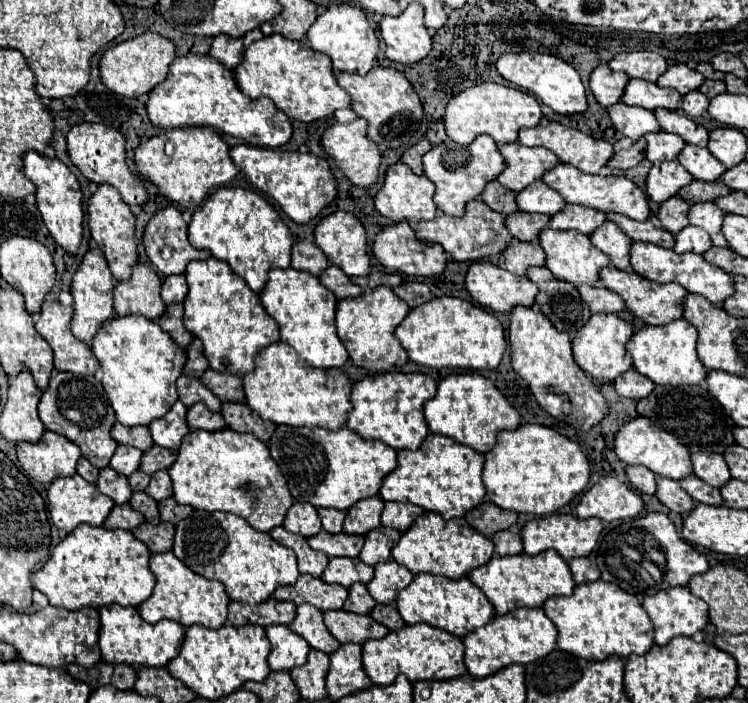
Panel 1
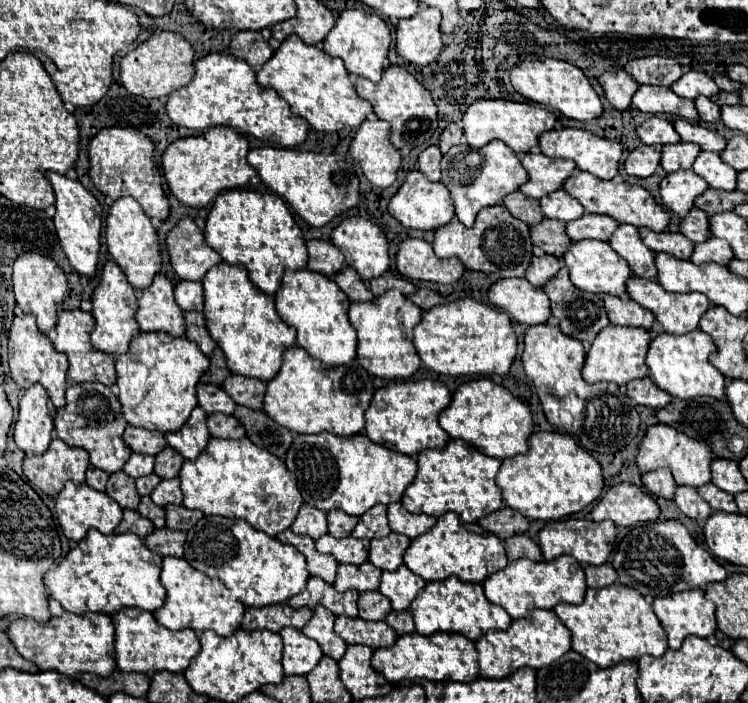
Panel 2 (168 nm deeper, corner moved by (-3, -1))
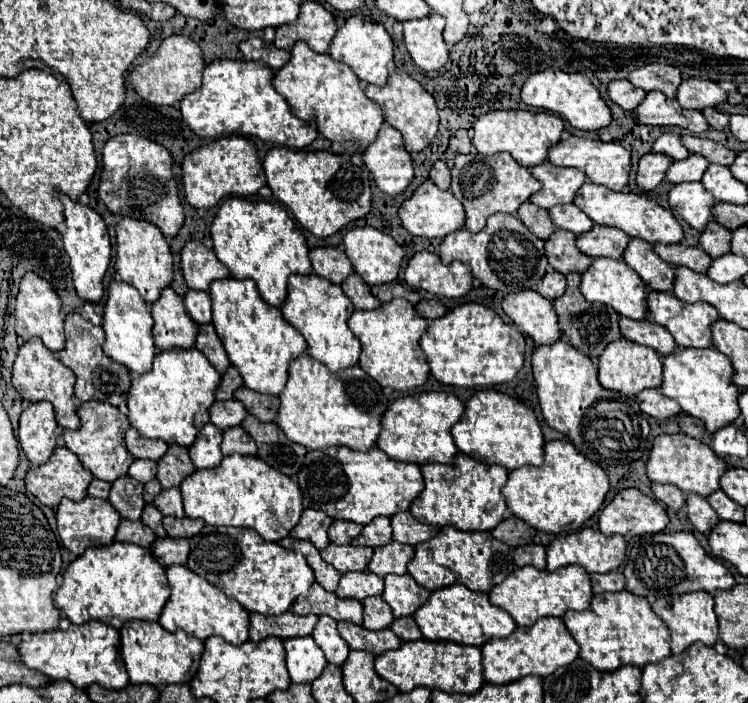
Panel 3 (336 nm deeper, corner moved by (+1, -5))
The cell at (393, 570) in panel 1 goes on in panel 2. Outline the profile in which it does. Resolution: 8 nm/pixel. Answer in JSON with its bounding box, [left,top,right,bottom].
[380,566,426,610]

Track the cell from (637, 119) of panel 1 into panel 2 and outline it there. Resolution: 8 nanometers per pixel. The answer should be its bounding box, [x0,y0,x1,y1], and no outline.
[638,116,680,144]

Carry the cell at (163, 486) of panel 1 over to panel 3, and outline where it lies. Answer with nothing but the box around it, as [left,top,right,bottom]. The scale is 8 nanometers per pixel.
[154,488,184,518]

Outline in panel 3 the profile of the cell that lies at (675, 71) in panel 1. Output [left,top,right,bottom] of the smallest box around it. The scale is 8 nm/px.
[676,77,726,110]

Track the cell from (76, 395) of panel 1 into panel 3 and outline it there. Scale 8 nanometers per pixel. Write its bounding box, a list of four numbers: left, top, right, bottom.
[62,402,134,482]

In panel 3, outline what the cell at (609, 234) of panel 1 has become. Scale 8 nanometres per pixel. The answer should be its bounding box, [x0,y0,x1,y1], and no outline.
[622,238,674,292]

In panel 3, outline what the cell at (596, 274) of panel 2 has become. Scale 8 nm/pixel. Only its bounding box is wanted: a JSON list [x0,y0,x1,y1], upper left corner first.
[580,256,648,320]

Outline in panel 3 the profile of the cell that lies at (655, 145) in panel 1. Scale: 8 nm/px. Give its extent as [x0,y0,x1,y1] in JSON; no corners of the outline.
[666,154,708,184]

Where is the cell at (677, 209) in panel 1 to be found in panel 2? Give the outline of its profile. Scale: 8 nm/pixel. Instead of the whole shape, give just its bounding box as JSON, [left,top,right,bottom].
[680,208,710,244]

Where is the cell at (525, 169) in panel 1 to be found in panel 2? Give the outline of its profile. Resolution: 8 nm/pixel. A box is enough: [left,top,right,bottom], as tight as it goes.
[520,152,576,198]

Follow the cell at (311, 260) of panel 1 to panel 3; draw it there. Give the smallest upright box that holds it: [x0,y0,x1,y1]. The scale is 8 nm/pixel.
[310,246,352,284]

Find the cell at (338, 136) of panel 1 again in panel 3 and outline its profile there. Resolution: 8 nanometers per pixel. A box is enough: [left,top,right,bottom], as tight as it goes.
[362,126,414,194]

